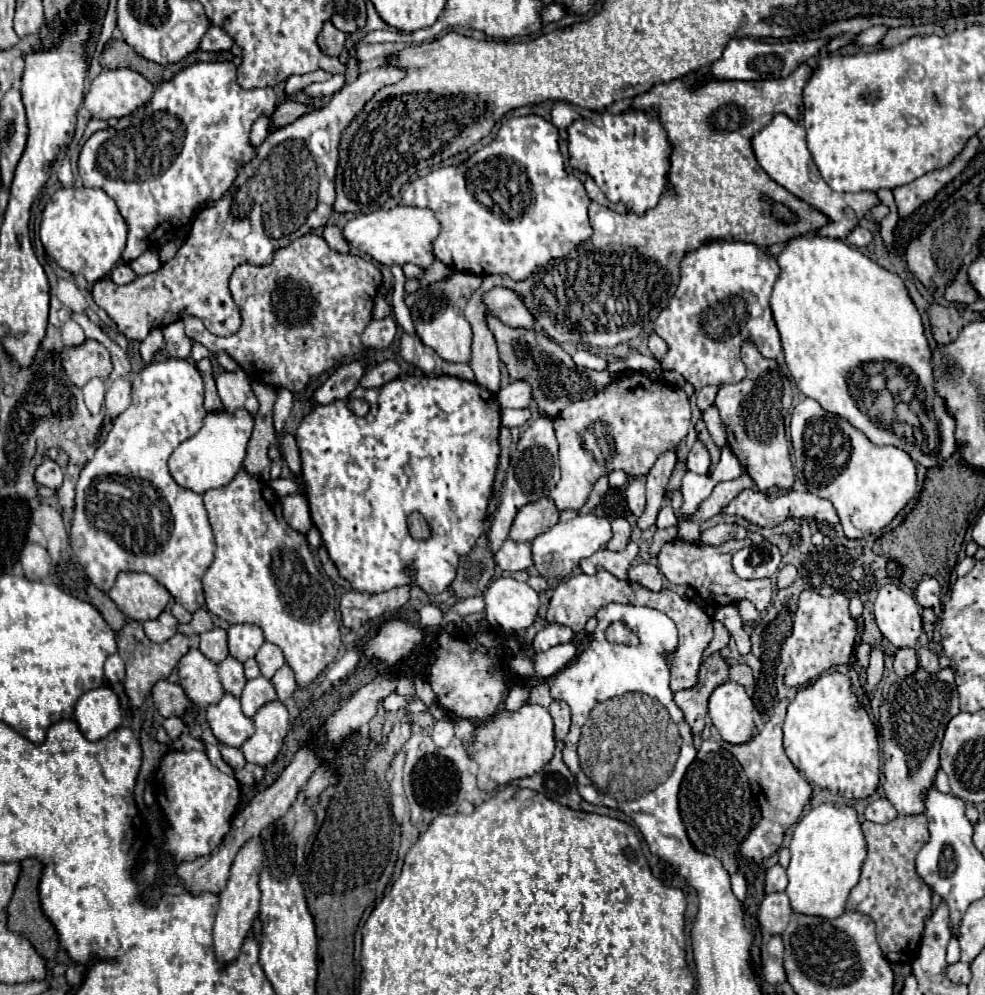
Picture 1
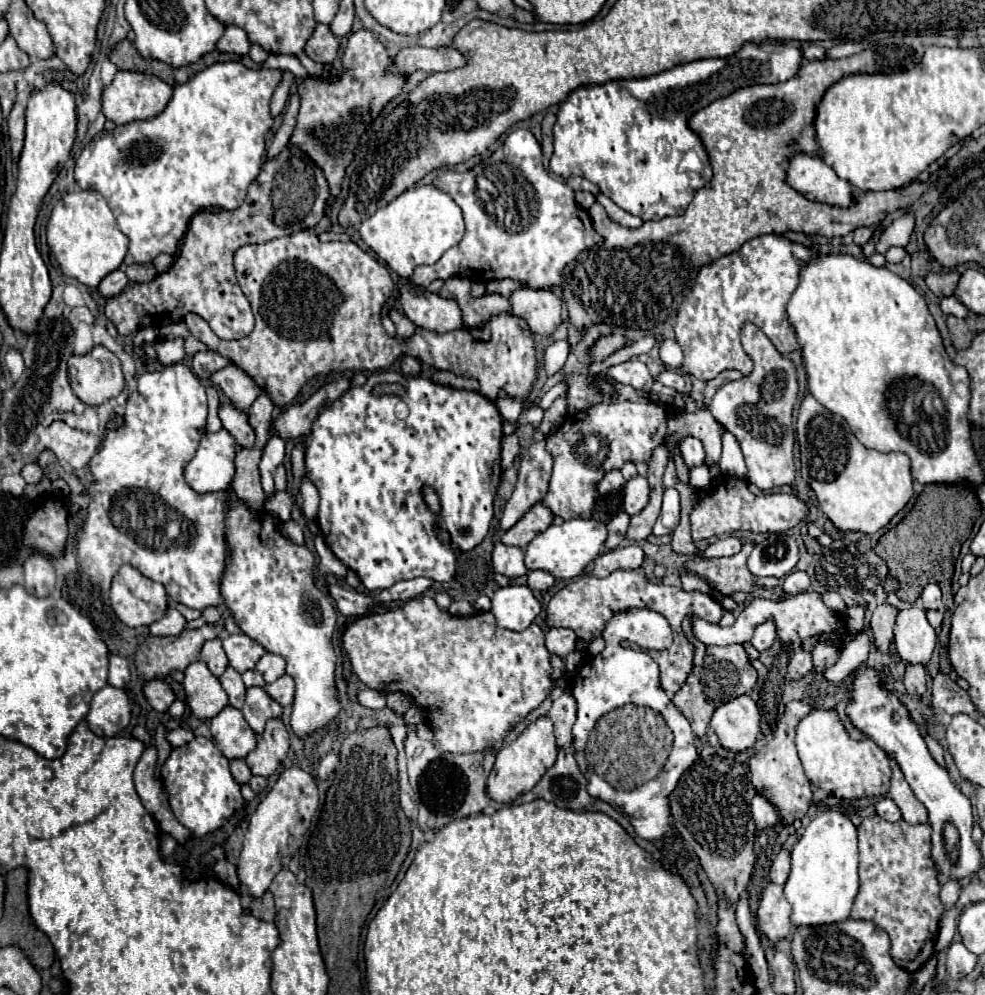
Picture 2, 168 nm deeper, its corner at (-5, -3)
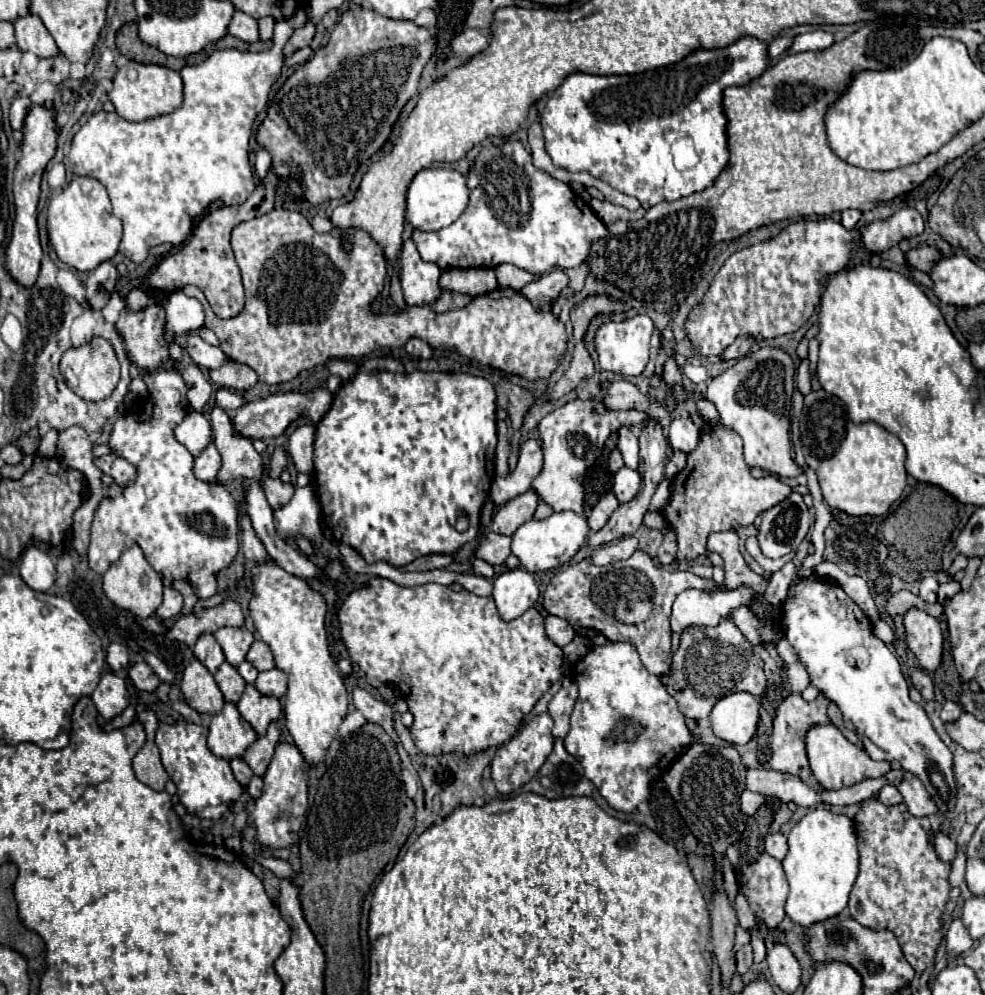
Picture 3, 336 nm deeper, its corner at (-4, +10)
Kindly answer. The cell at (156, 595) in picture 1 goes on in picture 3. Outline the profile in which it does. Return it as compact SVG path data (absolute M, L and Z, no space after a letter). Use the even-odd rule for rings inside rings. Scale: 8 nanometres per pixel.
M138 544L124 550L122 556L104 572L104 594L116 606L130 610L140 618L152 616L156 608L162 604L162 578L158 574L158 582L156 582L156 570L148 564Z

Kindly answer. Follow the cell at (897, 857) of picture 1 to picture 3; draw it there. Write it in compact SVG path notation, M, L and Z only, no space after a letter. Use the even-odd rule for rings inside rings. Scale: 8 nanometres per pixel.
M868 800L860 806L854 818L854 828L858 834L860 874L850 894L850 916L872 930L892 930L906 960L920 974L934 962L936 950L942 942L942 910L948 902L950 866L940 862L940 858L936 856L934 832L930 828L928 818L912 816L904 804L884 806L878 800Z

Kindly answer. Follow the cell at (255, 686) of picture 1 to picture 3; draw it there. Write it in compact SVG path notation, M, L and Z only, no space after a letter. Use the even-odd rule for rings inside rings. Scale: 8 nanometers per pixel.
M246 684L246 690L236 706L238 706L238 712L242 714L242 718L258 732L258 736L264 734L268 724L272 720L276 720L282 712L280 702L274 696L260 694L254 684Z

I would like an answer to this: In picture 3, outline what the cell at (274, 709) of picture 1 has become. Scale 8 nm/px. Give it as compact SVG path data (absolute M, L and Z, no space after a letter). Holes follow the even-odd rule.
M272 722L268 726L268 732L264 736L258 736L256 742L252 746L248 746L248 750L244 754L244 760L254 770L254 774L264 776L264 772L268 768L268 762L272 760L274 750L278 746L278 740L280 740L280 728L278 728L276 722Z

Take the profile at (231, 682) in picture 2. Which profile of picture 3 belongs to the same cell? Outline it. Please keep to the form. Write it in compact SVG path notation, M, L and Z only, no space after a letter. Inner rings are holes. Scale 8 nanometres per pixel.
M224 662L224 664L218 668L218 672L214 674L214 678L216 678L218 688L220 688L222 694L224 694L224 700L236 704L236 702L240 700L242 692L244 692L244 686L246 686L246 682L244 682L244 678L240 678L238 670L236 670L234 666L230 666L228 662Z

